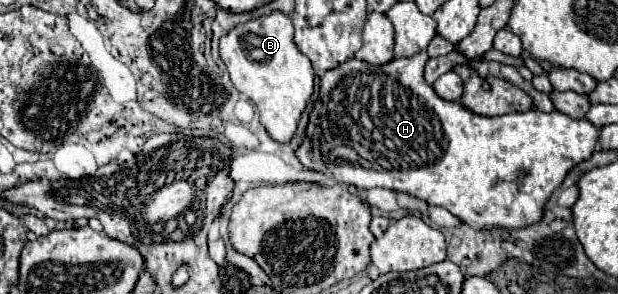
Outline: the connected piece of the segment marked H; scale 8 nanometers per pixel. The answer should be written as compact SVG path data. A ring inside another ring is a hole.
M418 52L410 58L394 58L392 62L384 64L384 66L370 66L368 62L362 60L348 60L346 64L328 70L322 78L320 78L320 94L316 100L316 106L310 114L310 124L306 130L306 140L302 142L302 146L298 148L298 158L300 162L308 168L308 170L316 170L316 172L330 172L334 174L334 178L338 182L344 184L352 184L358 188L390 188L396 192L406 192L410 196L416 196L420 200L424 200L430 206L442 206L448 212L452 212L456 218L460 218L464 224L472 226L474 230L492 230L492 228L526 228L530 224L536 224L542 218L544 206L548 202L548 198L552 196L552 192L564 182L566 174L580 162L588 160L592 156L592 152L596 150L596 140L598 140L598 128L588 122L588 120L572 120L570 116L554 110L550 114L538 112L538 110L528 110L528 112L512 112L512 114L502 114L502 116L494 116L494 118L486 118L486 116L478 116L470 110L466 110L460 102L448 102L442 100L432 86L428 86L424 82L424 64L428 60L426 52Z

